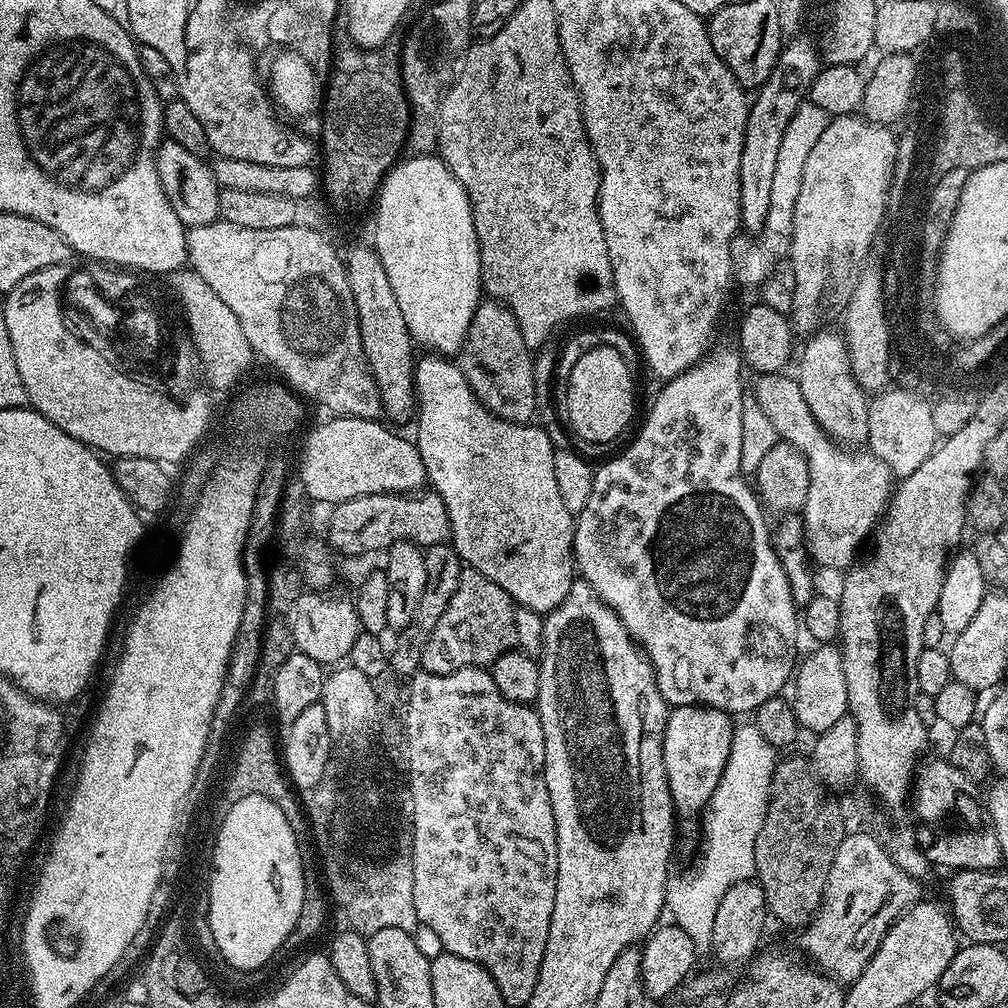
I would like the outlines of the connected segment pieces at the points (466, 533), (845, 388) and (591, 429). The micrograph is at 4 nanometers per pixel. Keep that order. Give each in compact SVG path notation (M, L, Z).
M424 354L424 357L417 359L414 364L414 375L416 378L416 407L414 409L414 421L416 420L416 436L414 443L421 452L422 463L425 466L427 483L431 491L436 492L446 502L446 514L450 518L450 530L452 535L450 543L455 549L457 556L467 567L478 570L490 582L502 586L508 597L519 607L529 608L541 614L553 612L570 594L570 586L574 583L574 561L572 558L572 529L574 527L574 514L566 510L562 503L562 494L558 491L558 481L554 478L554 454L557 449L552 445L552 440L536 428L535 423L515 424L498 418L484 403L470 390L470 382L462 374L459 363L455 359L439 354Z
M817 331L805 339L808 341L801 352L799 349L800 365L794 371L794 379L800 383L802 398L825 436L840 446L860 446L868 438L869 397L861 391L850 370L848 347L844 345L843 335L839 331L824 331Z
M601 342L587 351L574 364L563 388L564 412L578 439L588 444L612 444L627 430L636 408L636 388L632 385L632 372L618 349Z

